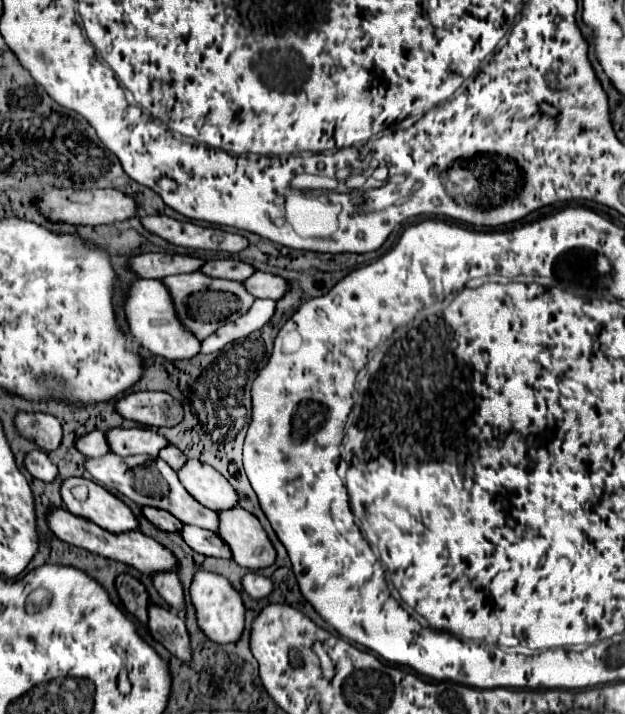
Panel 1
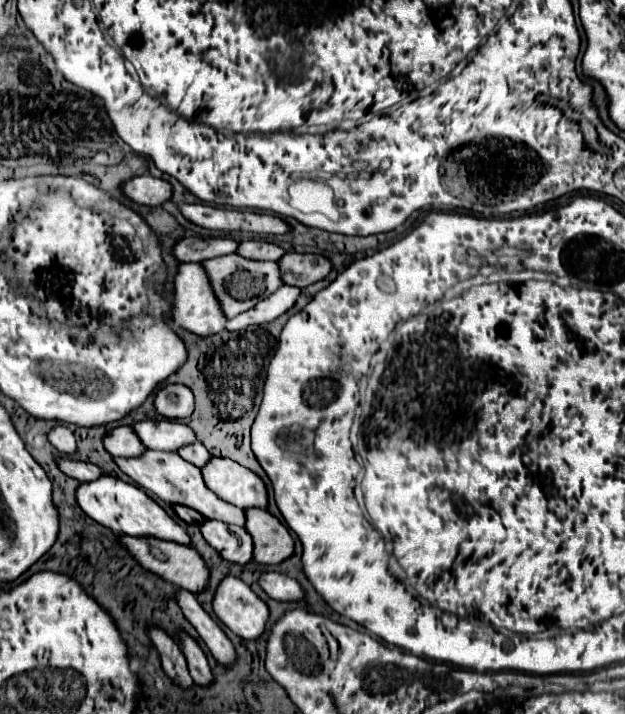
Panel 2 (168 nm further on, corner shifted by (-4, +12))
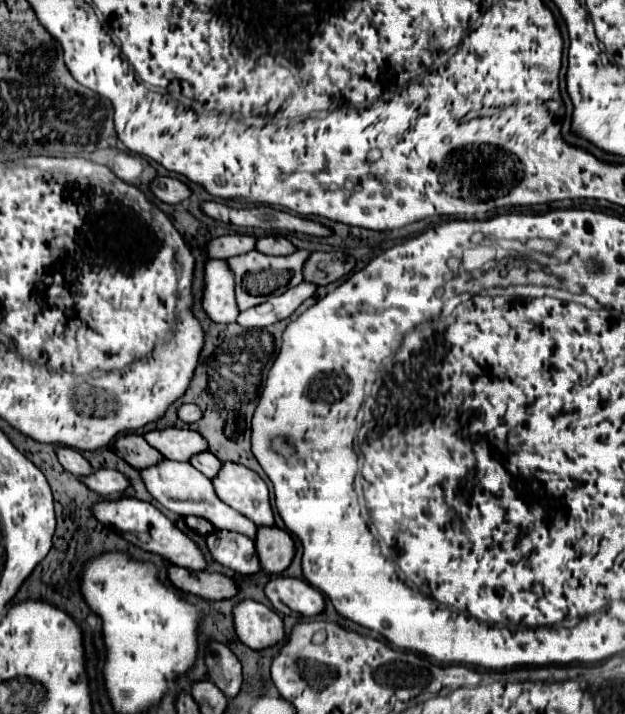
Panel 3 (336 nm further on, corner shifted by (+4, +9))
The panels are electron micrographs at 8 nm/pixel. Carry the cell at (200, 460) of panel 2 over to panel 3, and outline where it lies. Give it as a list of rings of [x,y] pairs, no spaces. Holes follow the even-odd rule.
[[[208,451],[198,453],[198,455],[192,455],[190,463],[192,463],[192,467],[196,467],[200,473],[204,473],[208,479],[212,479],[212,477],[218,473],[218,467],[220,467],[220,461],[218,461],[214,455],[210,455]]]

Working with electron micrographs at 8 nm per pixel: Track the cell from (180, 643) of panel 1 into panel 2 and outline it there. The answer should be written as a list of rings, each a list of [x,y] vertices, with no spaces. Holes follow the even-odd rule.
[[[180,632],[178,634],[180,642],[182,642],[182,650],[184,650],[184,656],[186,656],[186,662],[188,662],[188,670],[190,670],[190,676],[196,684],[210,684],[210,680],[214,680],[214,674],[208,666],[208,660],[204,656],[204,652],[200,650],[200,646],[196,644],[194,638],[190,638],[188,634]]]

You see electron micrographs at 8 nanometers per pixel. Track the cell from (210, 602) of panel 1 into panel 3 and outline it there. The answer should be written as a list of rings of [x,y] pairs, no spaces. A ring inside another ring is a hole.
[[[252,599],[240,601],[232,609],[232,619],[238,639],[250,649],[266,649],[282,639],[282,621],[278,613],[262,603]]]

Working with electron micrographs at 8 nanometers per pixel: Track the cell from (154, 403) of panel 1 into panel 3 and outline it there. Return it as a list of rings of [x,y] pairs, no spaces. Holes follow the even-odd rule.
[[[184,403],[184,405],[180,405],[176,413],[178,413],[180,421],[184,421],[184,423],[194,423],[194,421],[200,419],[200,409],[198,409],[196,405],[192,405],[192,403]]]

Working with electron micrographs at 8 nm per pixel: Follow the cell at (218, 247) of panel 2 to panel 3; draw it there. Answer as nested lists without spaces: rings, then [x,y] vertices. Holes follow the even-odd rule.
[[[224,235],[224,237],[212,239],[204,251],[208,259],[228,259],[228,257],[252,251],[254,243],[256,239],[248,235]]]

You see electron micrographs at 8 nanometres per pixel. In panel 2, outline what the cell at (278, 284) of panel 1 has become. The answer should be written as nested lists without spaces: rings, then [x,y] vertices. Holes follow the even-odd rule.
[[[290,252],[280,258],[280,270],[286,284],[306,288],[318,280],[324,280],[332,270],[332,262],[322,254]]]

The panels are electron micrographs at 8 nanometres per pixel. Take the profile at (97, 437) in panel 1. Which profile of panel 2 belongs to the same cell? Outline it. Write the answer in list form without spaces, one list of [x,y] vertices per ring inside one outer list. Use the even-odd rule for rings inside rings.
[[[118,426],[118,428],[114,428],[104,438],[104,446],[106,446],[106,450],[112,456],[122,456],[122,458],[124,456],[142,456],[142,452],[146,452],[142,442],[134,434],[132,426]]]

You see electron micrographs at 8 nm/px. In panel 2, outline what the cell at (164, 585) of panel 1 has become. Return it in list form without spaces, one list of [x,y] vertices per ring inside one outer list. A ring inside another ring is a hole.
[[[178,590],[178,604],[188,618],[188,622],[198,630],[200,638],[206,642],[210,654],[216,662],[220,662],[224,668],[230,668],[236,664],[236,650],[226,632],[212,620],[208,612],[196,602],[194,594],[188,590]]]

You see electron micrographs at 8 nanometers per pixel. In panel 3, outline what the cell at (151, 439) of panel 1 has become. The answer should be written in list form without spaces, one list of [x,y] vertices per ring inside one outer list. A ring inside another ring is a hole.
[[[178,427],[154,429],[144,433],[144,439],[152,447],[156,447],[166,459],[174,459],[174,461],[188,461],[190,455],[208,449],[202,435],[198,435],[192,429],[178,429]]]

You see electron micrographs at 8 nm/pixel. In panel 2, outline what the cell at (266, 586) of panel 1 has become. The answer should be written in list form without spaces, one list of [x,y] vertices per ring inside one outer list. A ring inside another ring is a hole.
[[[278,572],[262,574],[260,586],[270,598],[274,598],[278,602],[300,602],[306,598],[304,588],[294,578],[278,574]]]

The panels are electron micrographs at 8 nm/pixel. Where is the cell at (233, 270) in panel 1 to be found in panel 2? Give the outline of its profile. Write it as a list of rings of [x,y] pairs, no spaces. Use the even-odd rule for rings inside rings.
[[[248,240],[248,242],[240,244],[238,254],[244,256],[244,258],[252,258],[252,260],[280,260],[286,252],[272,242]]]

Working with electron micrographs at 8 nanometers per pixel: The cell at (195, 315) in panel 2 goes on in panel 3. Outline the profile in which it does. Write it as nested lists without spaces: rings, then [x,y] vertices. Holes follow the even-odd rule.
[[[210,259],[204,263],[204,289],[202,289],[202,309],[214,323],[234,323],[238,317],[238,307],[234,305],[230,269],[226,261]]]

